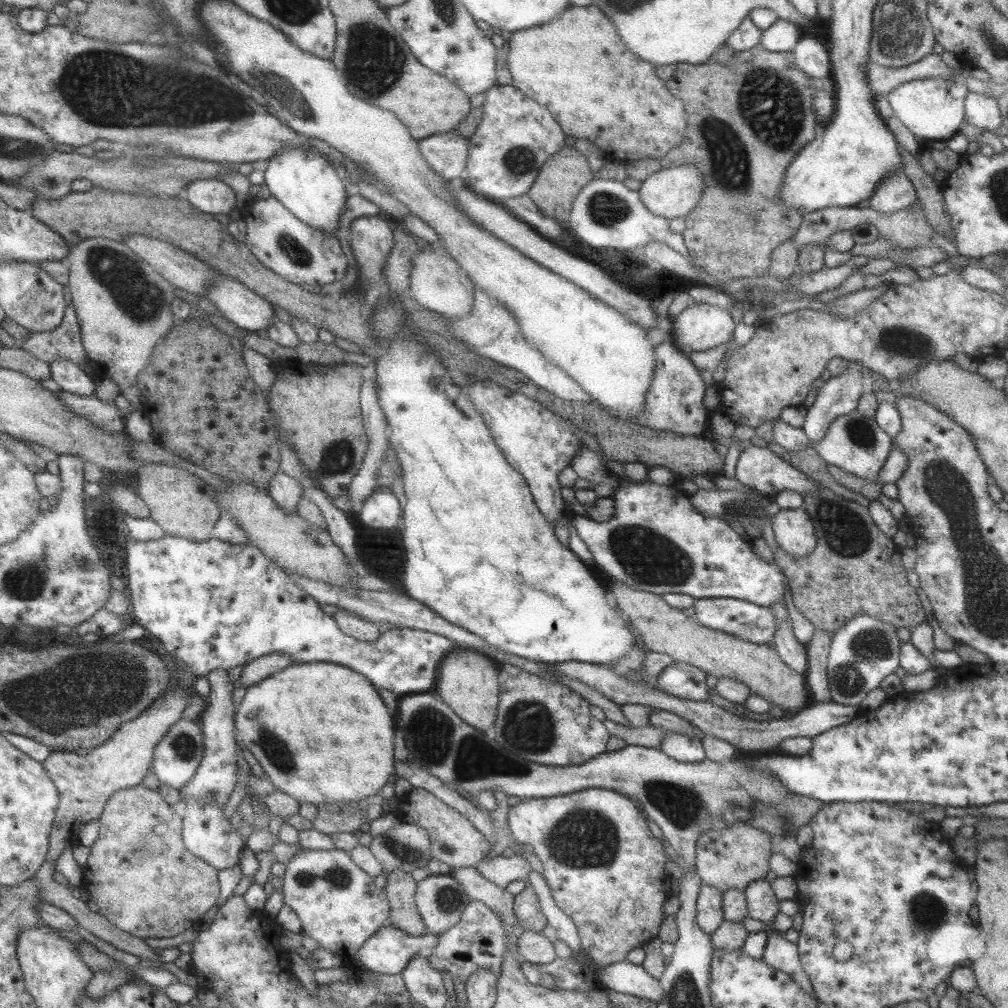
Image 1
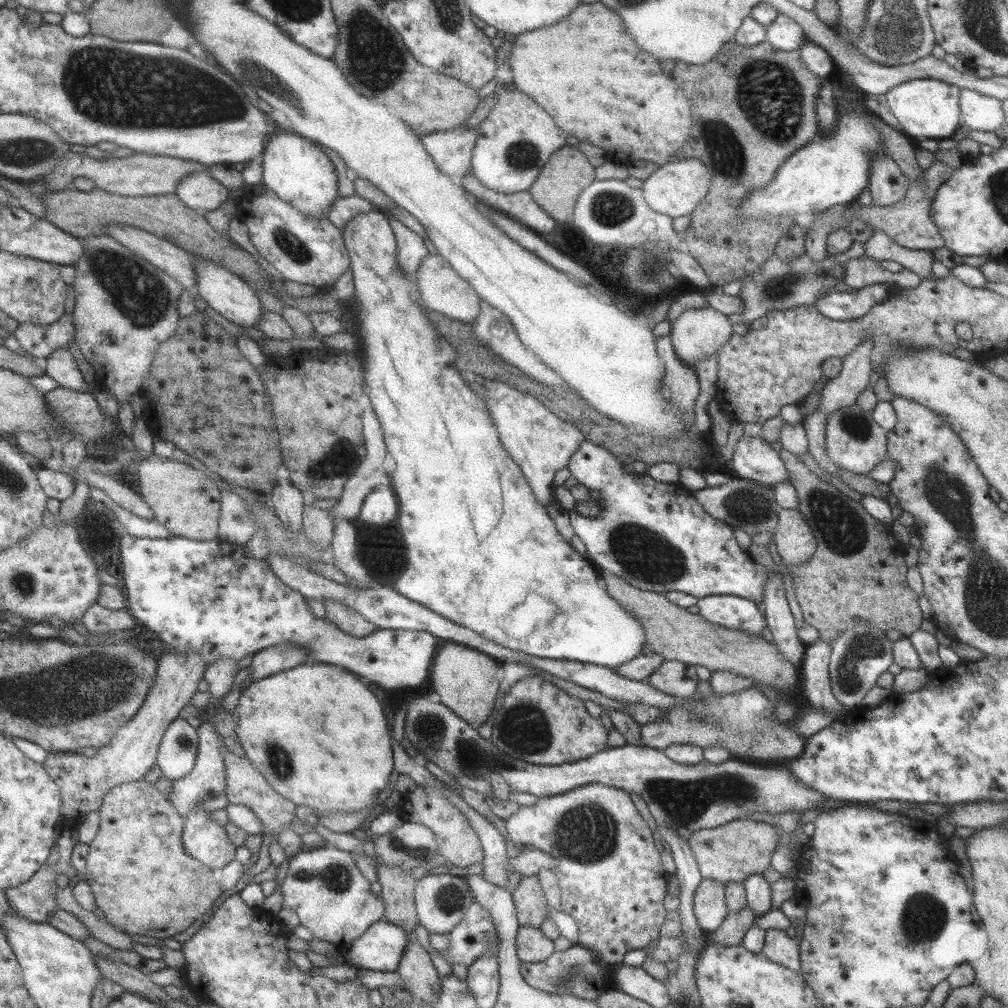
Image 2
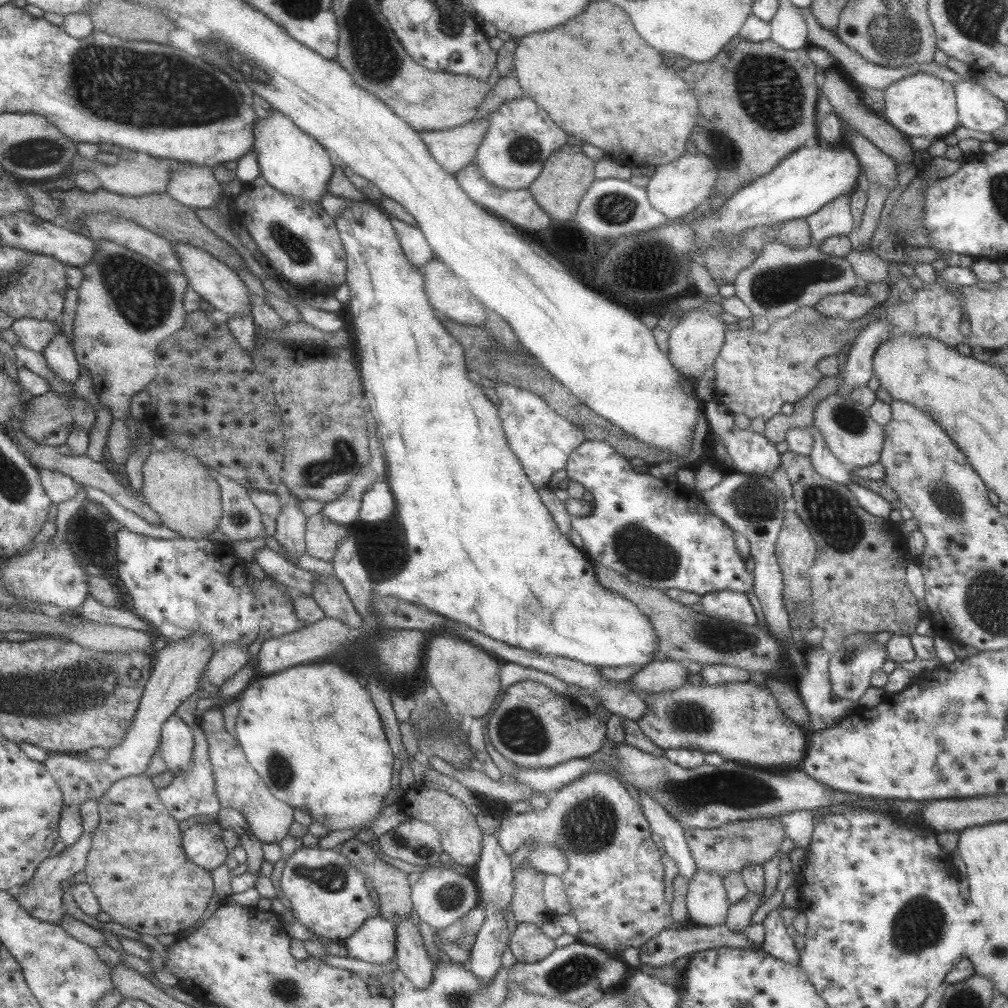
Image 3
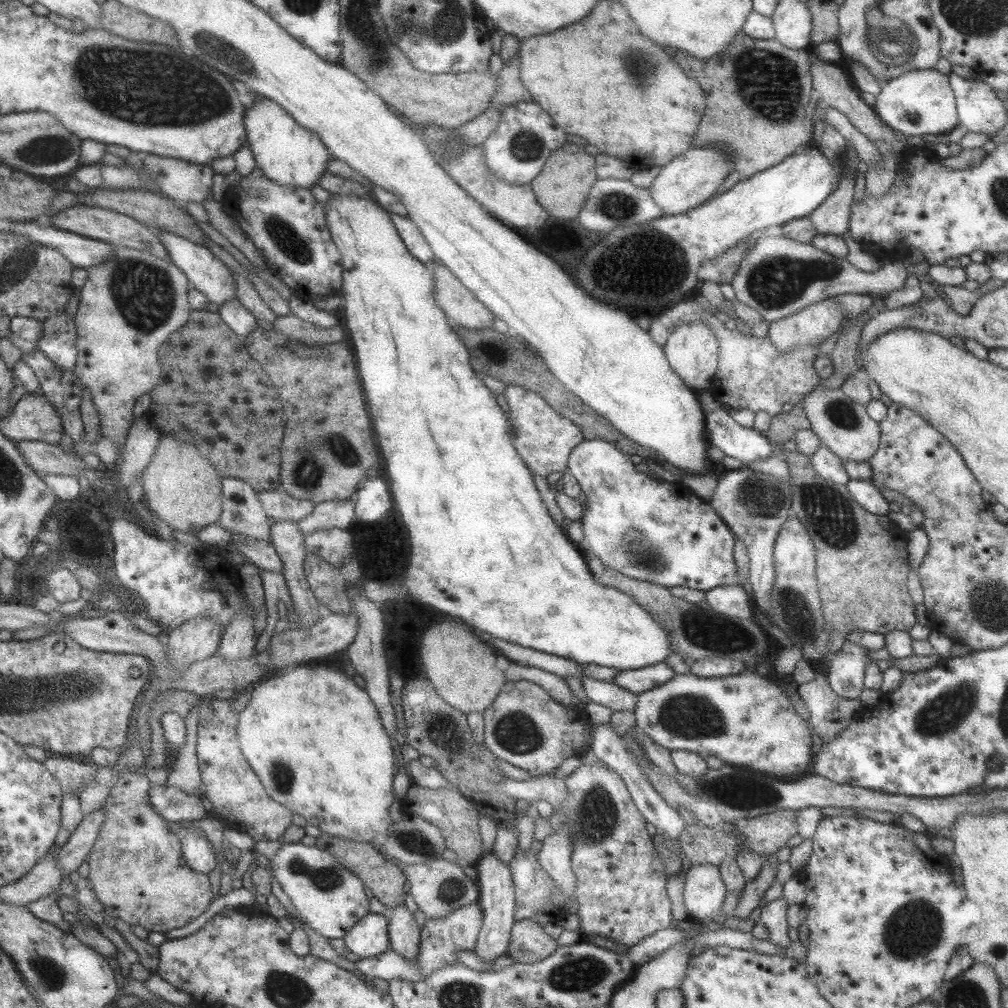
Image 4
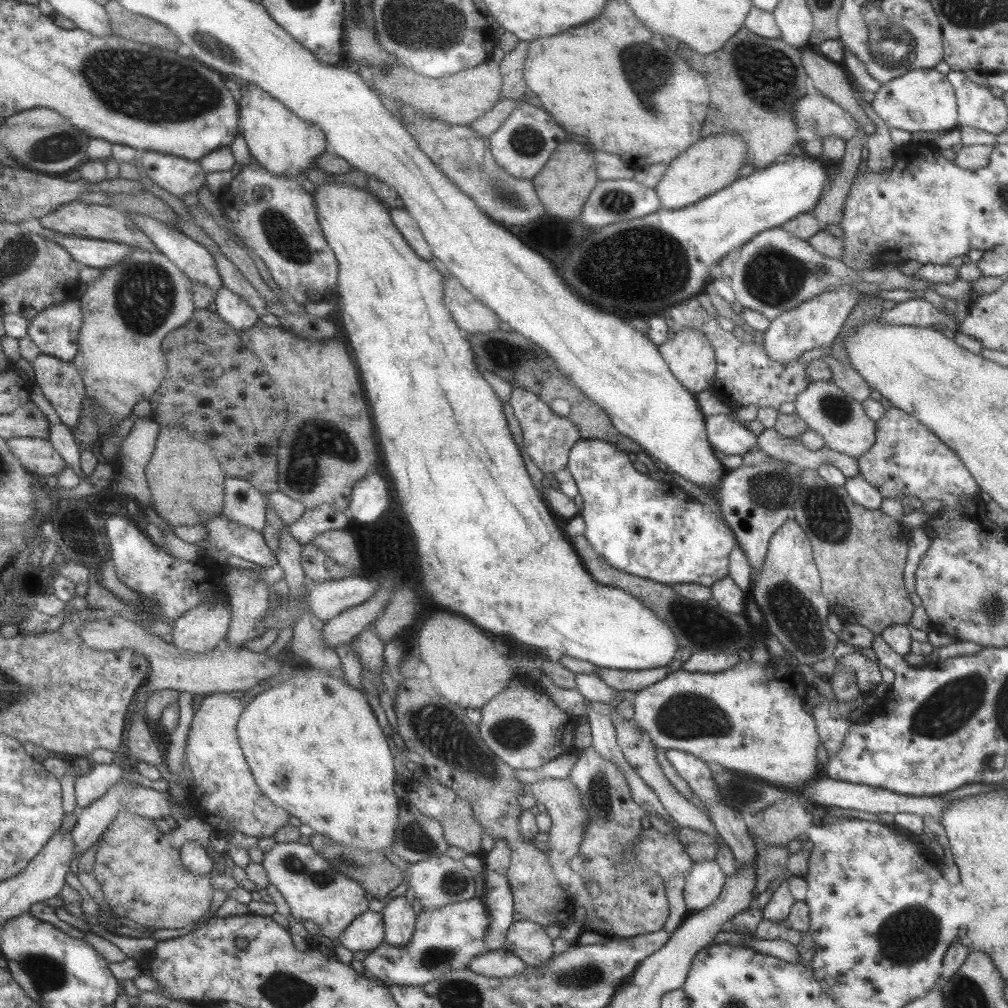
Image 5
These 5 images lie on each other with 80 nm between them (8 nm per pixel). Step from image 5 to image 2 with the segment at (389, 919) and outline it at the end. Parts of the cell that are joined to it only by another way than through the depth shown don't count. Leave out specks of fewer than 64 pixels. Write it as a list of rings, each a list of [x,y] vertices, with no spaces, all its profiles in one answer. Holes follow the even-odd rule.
[[[413,932],[406,933],[409,935],[408,943],[404,946],[396,971],[411,996],[432,1003],[440,991],[440,978],[429,959],[428,951],[417,943]]]

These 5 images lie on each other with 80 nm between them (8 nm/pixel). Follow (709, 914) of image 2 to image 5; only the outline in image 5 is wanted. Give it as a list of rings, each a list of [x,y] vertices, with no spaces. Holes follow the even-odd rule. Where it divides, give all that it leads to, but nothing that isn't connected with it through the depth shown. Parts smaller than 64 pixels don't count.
[[[715,859],[694,862],[686,874],[682,890],[689,912],[703,910],[713,903],[723,886],[724,877]]]

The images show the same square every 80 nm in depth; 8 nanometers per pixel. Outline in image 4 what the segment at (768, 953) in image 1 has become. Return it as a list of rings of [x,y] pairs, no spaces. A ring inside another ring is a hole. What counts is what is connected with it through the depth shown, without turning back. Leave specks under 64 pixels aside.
[[[779,895],[775,900],[768,902],[760,909],[759,922],[763,923],[770,932],[767,939],[781,948],[781,954],[785,954],[785,948],[789,948],[789,938],[787,937],[787,923],[785,922],[785,912],[787,912],[788,904]]]

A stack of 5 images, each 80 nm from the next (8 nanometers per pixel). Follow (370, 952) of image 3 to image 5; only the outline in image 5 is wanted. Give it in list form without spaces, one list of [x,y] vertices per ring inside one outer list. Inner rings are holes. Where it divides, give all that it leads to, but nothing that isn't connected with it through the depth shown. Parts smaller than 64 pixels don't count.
[[[363,911],[334,936],[332,942],[341,944],[351,952],[358,950],[373,950],[383,942],[384,928],[382,914],[374,911]]]

